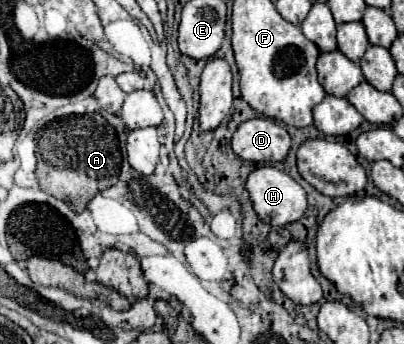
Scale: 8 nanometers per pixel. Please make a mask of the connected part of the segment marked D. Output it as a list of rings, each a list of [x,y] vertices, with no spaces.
[[[253,118],[237,128],[231,144],[235,154],[243,160],[279,162],[285,160],[291,148],[291,138],[285,126],[269,118]]]

